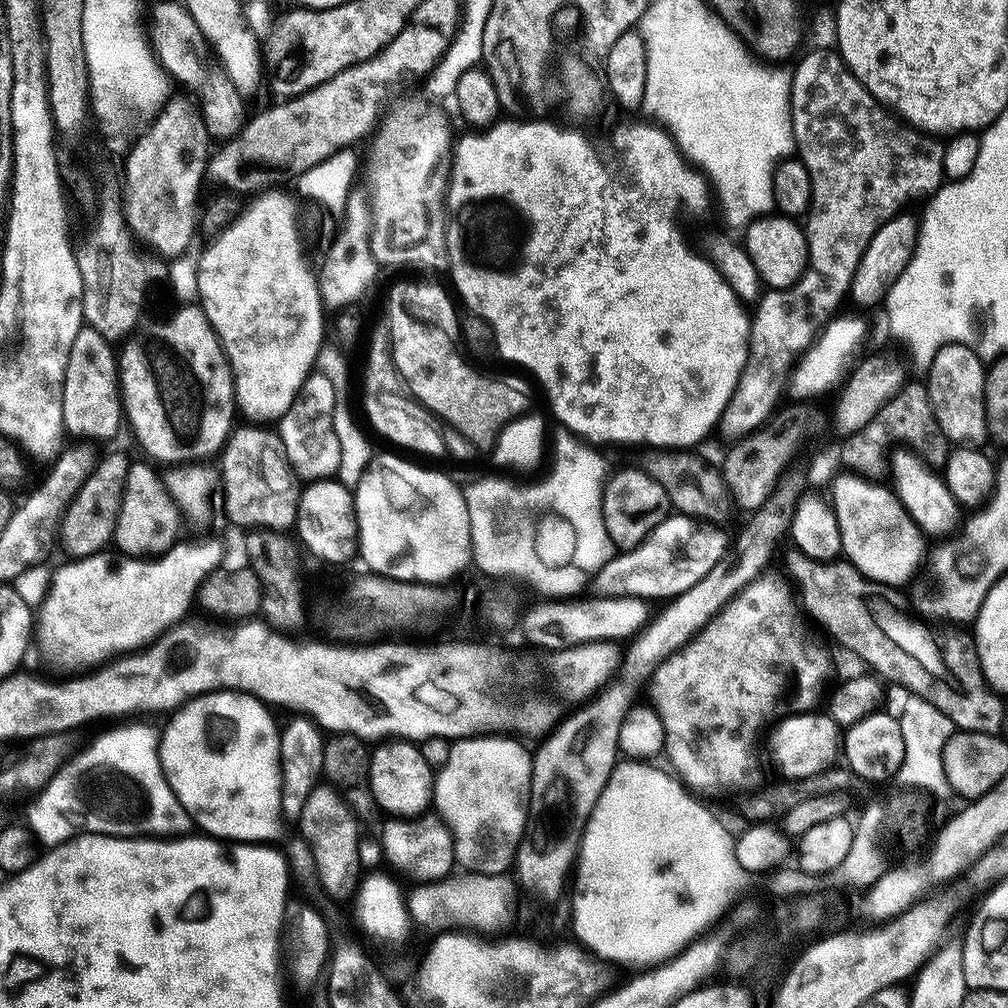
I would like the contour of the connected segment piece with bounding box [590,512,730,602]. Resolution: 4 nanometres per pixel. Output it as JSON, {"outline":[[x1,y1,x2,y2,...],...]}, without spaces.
{"outline":[[669,513,638,546,614,554,610,562,591,577,591,591,597,596,636,596,650,602,680,596,710,570,719,567,727,546,728,549,730,546,730,536,728,540,722,529,713,521,699,520,689,514]]}

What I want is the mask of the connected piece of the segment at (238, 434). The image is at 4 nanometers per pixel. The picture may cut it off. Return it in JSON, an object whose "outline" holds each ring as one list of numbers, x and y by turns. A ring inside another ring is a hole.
{"outline":[[268,426,237,427,224,443,218,459,222,512,243,530,268,529,283,533,296,523,301,481,286,459,279,431]]}

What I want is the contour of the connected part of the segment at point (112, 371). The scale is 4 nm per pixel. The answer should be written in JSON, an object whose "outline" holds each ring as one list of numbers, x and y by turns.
{"outline":[[83,327,70,346,70,358,66,362,66,378,62,390,62,414,64,427,76,438,112,436,120,428,120,369,113,345,98,330]]}

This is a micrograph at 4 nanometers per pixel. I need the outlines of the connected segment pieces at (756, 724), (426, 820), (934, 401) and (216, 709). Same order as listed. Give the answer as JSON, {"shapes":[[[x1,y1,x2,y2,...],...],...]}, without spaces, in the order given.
{"shapes":[[[761,574,745,585,683,648,665,657,646,684,650,707,662,718,663,755,672,763,671,771,685,788,704,798,728,796,731,792,747,794,760,788,766,780,756,745,760,731,785,716,813,711,820,695,821,700,825,695,824,683,832,672,827,650,804,625,801,605,789,581,783,575,768,575]],[[425,814,411,818,388,818,385,821,380,832,380,848,393,873,401,872,406,879,416,880,412,882,431,882,442,880,453,871,456,864,454,838,439,816]],[[947,344,934,354,932,364,926,370,926,387,934,418,942,434,953,445,983,449,990,437,984,410,985,361,965,344]],[[221,690,218,692,206,692,202,696,193,696,188,703,175,709,167,717,168,725,164,732,159,733,160,737,160,765,164,771,166,782,174,790,178,802,192,816,192,823,201,833,207,834,215,839,225,842,276,842,280,836,280,831,286,827,286,821,282,810,282,790,280,789,280,734,281,729,276,728,276,720,271,716,269,705,262,700,257,700,255,696,249,696,247,692,234,692,231,690]]]}

